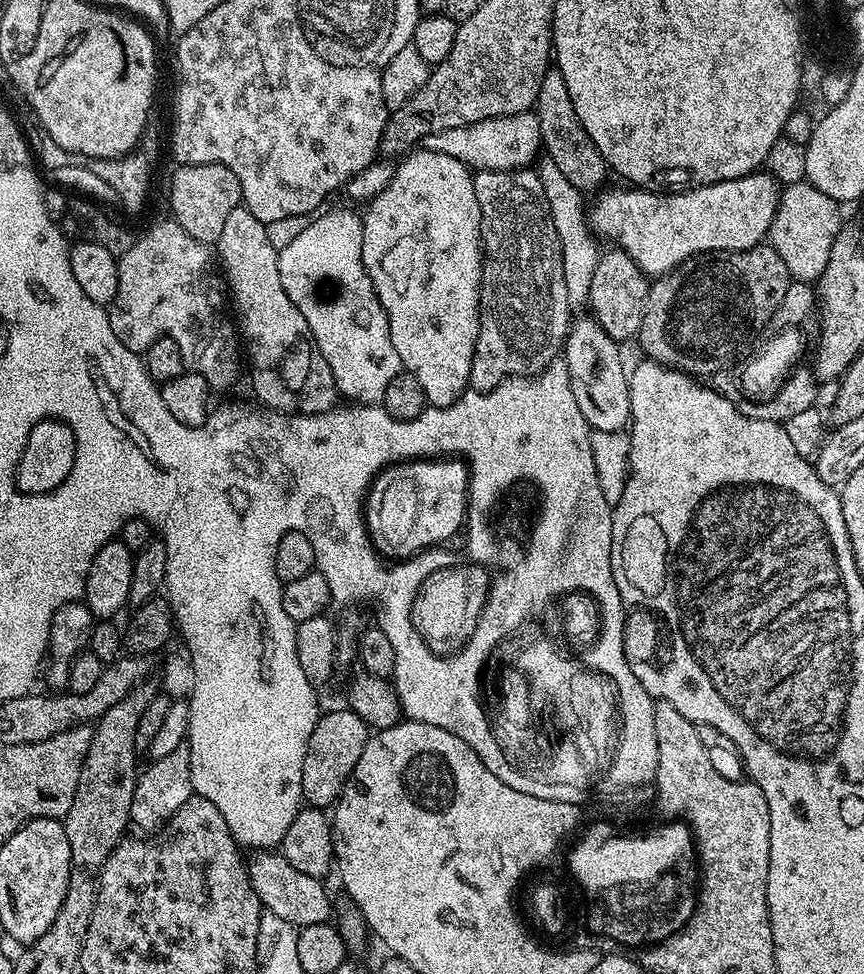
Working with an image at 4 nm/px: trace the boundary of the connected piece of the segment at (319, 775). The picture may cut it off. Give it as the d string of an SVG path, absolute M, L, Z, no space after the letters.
M347 706L336 708L325 716L323 713L317 719L302 758L302 800L305 805L325 810L335 805L354 766L358 766L358 758L362 758L362 750L366 750L369 735L368 724Z

